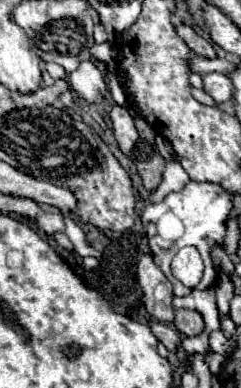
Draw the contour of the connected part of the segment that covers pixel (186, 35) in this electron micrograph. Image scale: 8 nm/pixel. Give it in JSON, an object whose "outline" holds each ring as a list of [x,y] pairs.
{"outline":[[[178,25],[178,27],[176,27],[176,33],[178,33],[178,37],[190,47],[190,51],[194,51],[194,55],[208,57],[208,59],[214,59],[214,57],[216,57],[214,47],[210,49],[210,43],[204,41],[200,35],[196,35],[190,27],[186,27],[186,25]]]}

